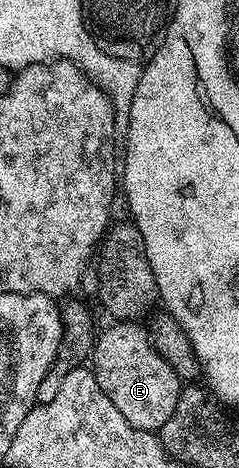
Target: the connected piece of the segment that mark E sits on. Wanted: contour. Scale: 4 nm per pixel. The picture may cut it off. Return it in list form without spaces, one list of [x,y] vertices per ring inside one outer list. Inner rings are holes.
[[[116,320],[99,331],[96,347],[92,350],[90,369],[95,374],[102,392],[114,400],[114,408],[126,416],[134,428],[159,432],[162,424],[170,420],[174,404],[182,389],[179,376],[158,356],[148,338],[147,329],[136,320]]]

